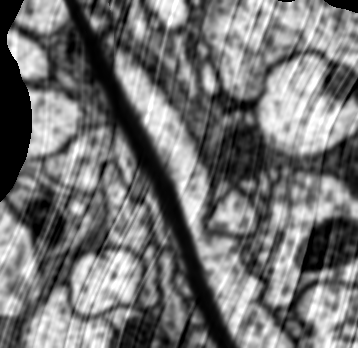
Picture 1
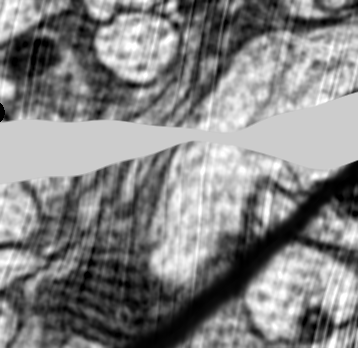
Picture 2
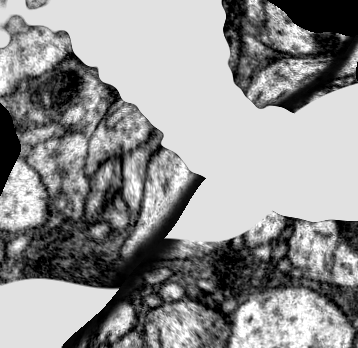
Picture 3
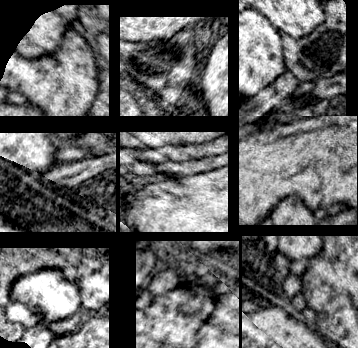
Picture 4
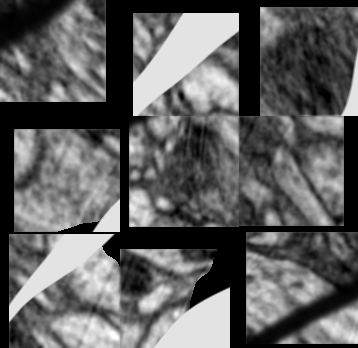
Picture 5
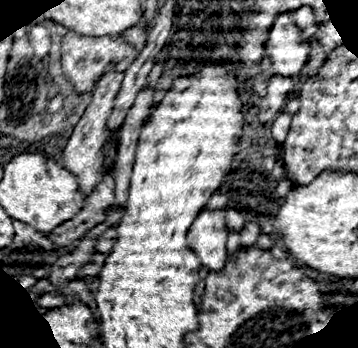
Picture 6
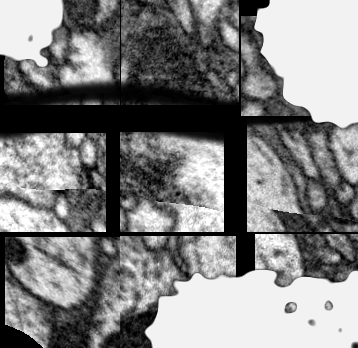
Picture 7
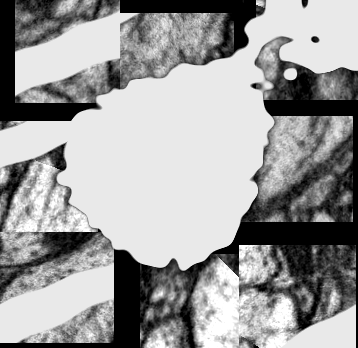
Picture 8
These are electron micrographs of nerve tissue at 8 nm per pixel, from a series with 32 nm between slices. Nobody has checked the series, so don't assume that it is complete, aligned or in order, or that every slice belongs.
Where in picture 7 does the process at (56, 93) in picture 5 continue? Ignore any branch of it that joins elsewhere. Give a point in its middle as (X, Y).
(250, 110)

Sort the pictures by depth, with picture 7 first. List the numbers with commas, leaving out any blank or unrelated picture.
7, 5, 2, 4, 6, 1, 3, 8

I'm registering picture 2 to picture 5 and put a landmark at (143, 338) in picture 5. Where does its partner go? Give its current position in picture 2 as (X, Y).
(25, 187)

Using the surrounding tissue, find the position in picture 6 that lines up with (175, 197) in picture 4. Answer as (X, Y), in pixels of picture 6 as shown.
(174, 122)

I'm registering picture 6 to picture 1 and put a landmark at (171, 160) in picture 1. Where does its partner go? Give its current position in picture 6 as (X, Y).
(217, 148)

